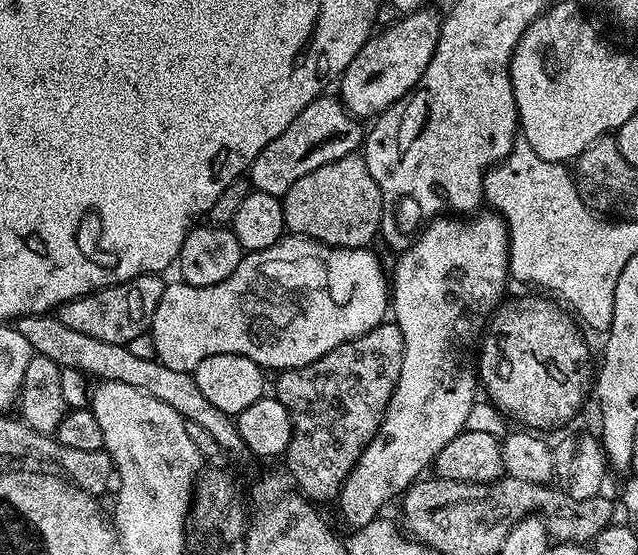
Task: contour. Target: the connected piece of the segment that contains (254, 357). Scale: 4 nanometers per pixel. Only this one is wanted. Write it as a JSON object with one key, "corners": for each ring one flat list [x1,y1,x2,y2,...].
{"corners":[[290,234,283,236,279,242,272,244,272,248,263,250,251,250,243,253,240,264,236,264,236,272,228,276,228,280,220,280,220,284,211,286,190,286,181,280,172,281,167,285,166,291,160,296,160,304,154,313,154,319,150,325,149,337,154,337,154,350,158,361,165,364,168,368,176,368,176,372,192,372,208,356,217,354,239,354,248,356,257,366,265,368,267,371,281,372,284,370,296,370,300,366,307,366,320,356,332,352,340,344,344,344,353,338,359,338,364,332,376,328,387,317,388,311,392,306,392,286,388,281,388,274,382,271,382,262,373,254,373,249,363,248,344,248,343,246,328,246,323,248,315,238,304,238,300,234]]}

